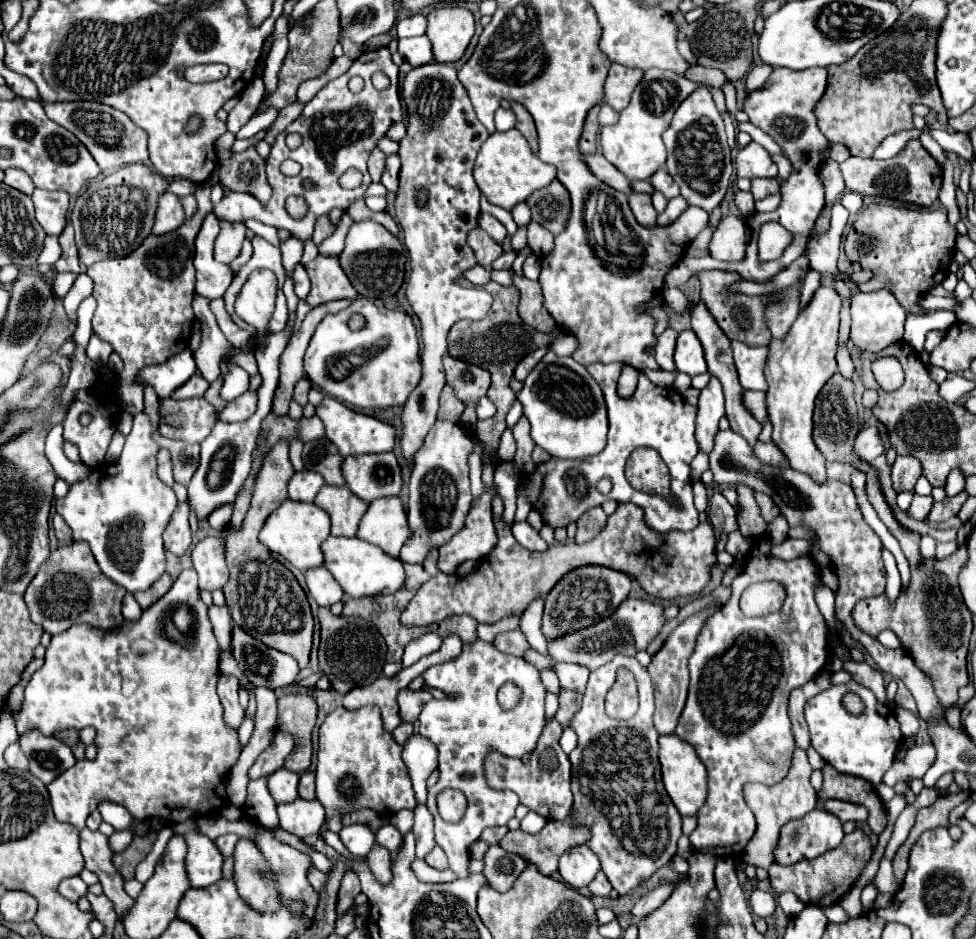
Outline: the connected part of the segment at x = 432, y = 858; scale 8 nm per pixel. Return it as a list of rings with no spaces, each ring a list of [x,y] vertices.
[[[438,845],[432,849],[430,855],[426,855],[424,861],[426,861],[430,867],[434,867],[434,869],[446,869],[446,867],[448,867],[446,855],[444,855],[444,851],[442,851]]]

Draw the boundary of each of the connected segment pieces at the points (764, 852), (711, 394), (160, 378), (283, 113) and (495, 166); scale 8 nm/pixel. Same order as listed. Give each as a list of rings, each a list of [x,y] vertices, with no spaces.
[[[796,749],[794,755],[792,755],[792,767],[788,771],[788,775],[778,783],[778,785],[772,785],[772,787],[766,787],[762,783],[748,783],[744,787],[744,799],[748,803],[748,807],[752,809],[752,813],[756,815],[756,821],[758,821],[758,827],[756,827],[756,833],[752,837],[752,841],[748,841],[742,857],[746,863],[754,865],[754,867],[764,867],[768,869],[772,863],[774,863],[774,855],[772,855],[772,849],[778,841],[778,833],[780,833],[780,827],[790,821],[790,819],[798,819],[802,815],[806,815],[808,811],[812,811],[816,807],[816,801],[818,801],[818,795],[816,791],[812,789],[810,785],[810,773],[812,773],[812,767],[806,759],[806,751],[800,751]]]
[[[712,377],[710,383],[700,391],[700,401],[698,401],[696,439],[700,451],[710,453],[720,417],[724,417],[724,395],[720,389],[720,381]]]
[[[186,349],[162,365],[144,367],[138,373],[138,381],[152,383],[158,397],[170,397],[170,393],[176,387],[180,387],[184,381],[188,381],[188,377],[192,377],[194,371],[196,371],[196,365],[194,365],[192,353],[190,353],[190,349]]]
[[[294,101],[292,105],[288,105],[288,107],[284,107],[284,109],[280,109],[280,113],[278,113],[278,117],[276,117],[276,121],[272,123],[272,129],[270,129],[270,133],[264,137],[264,141],[266,143],[274,143],[274,139],[276,139],[276,135],[280,133],[280,131],[284,131],[296,117],[300,117],[300,113],[302,113],[302,107],[304,107],[304,103],[300,103],[300,101]]]
[[[510,129],[504,133],[492,133],[474,163],[474,179],[482,191],[482,195],[492,203],[502,209],[512,209],[516,203],[524,201],[530,197],[540,187],[550,185],[556,179],[556,167],[542,163],[532,151],[528,141],[522,137],[520,131]]]

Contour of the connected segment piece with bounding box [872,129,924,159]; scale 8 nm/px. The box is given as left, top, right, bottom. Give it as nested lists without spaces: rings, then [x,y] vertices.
[[[910,129],[908,133],[896,133],[892,137],[888,137],[876,151],[874,151],[874,159],[888,159],[888,157],[894,157],[908,141],[912,139],[920,139],[924,131],[922,129]]]

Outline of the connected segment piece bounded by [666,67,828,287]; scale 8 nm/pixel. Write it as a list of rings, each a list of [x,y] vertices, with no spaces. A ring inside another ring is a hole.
[[[774,69],[772,77],[768,79],[766,87],[752,91],[746,95],[742,111],[750,117],[750,123],[754,123],[756,127],[760,127],[762,131],[766,131],[776,143],[782,145],[786,157],[792,163],[792,175],[788,177],[788,181],[782,185],[782,203],[776,211],[768,213],[754,213],[746,223],[748,243],[746,243],[746,255],[742,261],[736,263],[728,263],[728,261],[718,261],[714,257],[700,257],[700,259],[692,259],[692,257],[684,257],[680,259],[670,273],[666,275],[666,287],[682,287],[696,271],[704,271],[704,269],[720,269],[720,271],[734,271],[738,273],[742,279],[754,281],[754,283],[768,283],[770,279],[774,279],[782,269],[786,269],[794,259],[798,259],[804,253],[804,245],[808,235],[814,229],[814,221],[820,215],[822,207],[824,207],[824,189],[822,189],[822,181],[818,177],[820,173],[820,151],[824,147],[828,147],[828,139],[820,133],[818,125],[816,125],[816,117],[812,113],[814,105],[820,101],[820,97],[824,95],[826,89],[826,69],[804,69],[804,71],[792,71],[792,69]],[[768,221],[776,221],[782,227],[786,227],[788,231],[794,233],[794,243],[784,251],[784,255],[776,261],[766,261],[760,263],[758,261],[758,231],[764,223]]]

